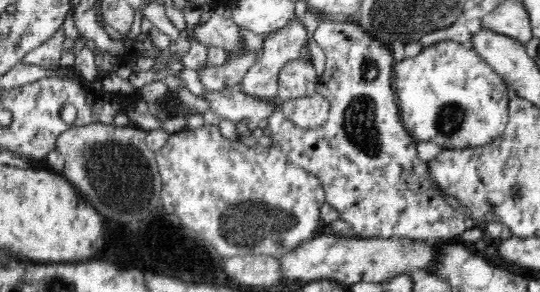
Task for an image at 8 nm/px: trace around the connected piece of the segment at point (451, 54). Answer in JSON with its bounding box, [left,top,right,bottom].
[394,40,509,149]

